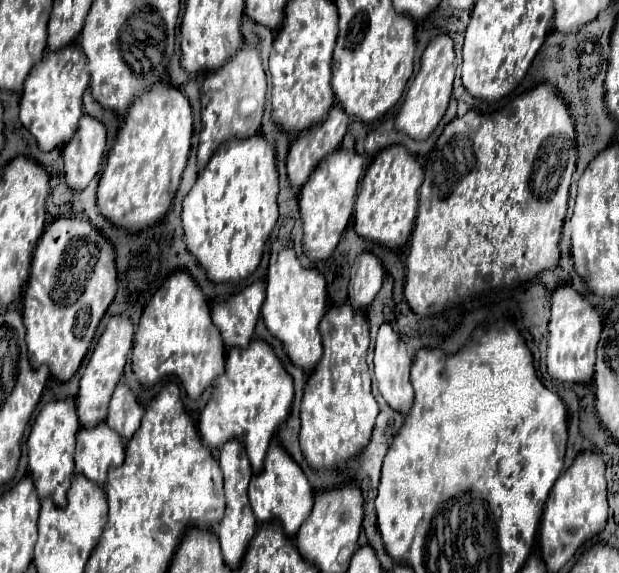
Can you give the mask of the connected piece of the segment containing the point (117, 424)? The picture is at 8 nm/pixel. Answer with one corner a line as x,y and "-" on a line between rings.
119,383
111,403
109,403
109,413
107,413
107,425
119,433
123,441
129,441
133,433
139,429
143,417
143,407
135,401
135,395
125,383

